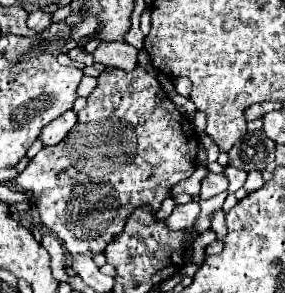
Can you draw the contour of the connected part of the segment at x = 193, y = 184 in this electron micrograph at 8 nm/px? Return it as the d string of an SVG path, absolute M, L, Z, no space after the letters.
M196 168L196 172L194 172L188 180L184 180L184 182L180 182L180 184L176 184L176 186L172 188L170 196L174 196L174 194L180 194L182 192L190 196L199 195L200 180L202 180L206 174L208 174L208 168Z

